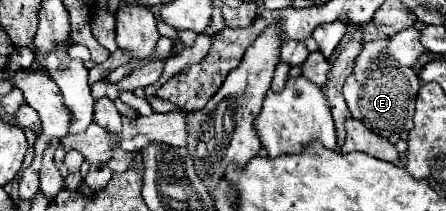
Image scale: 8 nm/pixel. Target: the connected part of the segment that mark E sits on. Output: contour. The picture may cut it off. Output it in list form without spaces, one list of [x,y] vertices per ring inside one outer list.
[[[376,39],[362,45],[362,53],[354,61],[354,69],[344,83],[344,99],[354,119],[362,121],[370,131],[380,137],[390,137],[392,133],[402,133],[412,129],[414,101],[420,89],[418,75],[410,67],[402,67],[386,53],[386,39]]]

